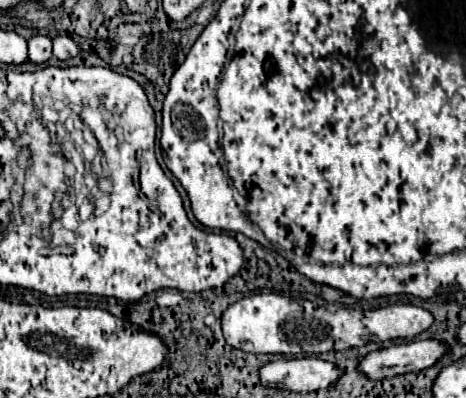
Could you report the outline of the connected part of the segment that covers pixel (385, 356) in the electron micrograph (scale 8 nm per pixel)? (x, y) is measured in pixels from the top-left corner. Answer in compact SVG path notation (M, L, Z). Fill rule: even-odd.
M416 340L408 344L392 344L360 358L358 372L370 380L394 378L398 374L420 372L446 354L446 346L438 340Z

